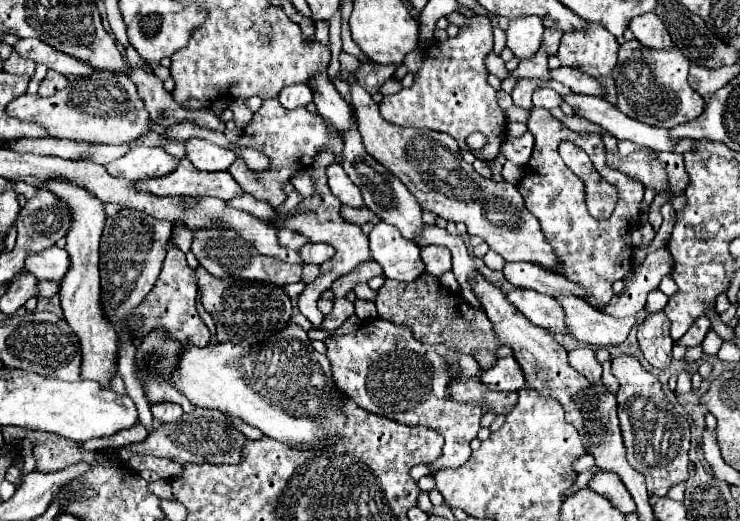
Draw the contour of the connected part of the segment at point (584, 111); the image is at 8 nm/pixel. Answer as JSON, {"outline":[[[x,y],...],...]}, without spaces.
{"outline":[[[569,93],[569,95],[563,95],[563,99],[567,105],[571,105],[575,115],[601,125],[605,131],[609,131],[617,139],[627,139],[637,145],[651,147],[653,151],[671,151],[673,145],[677,143],[675,139],[669,139],[667,129],[639,123],[623,115],[615,105],[607,103],[603,97]]]}

